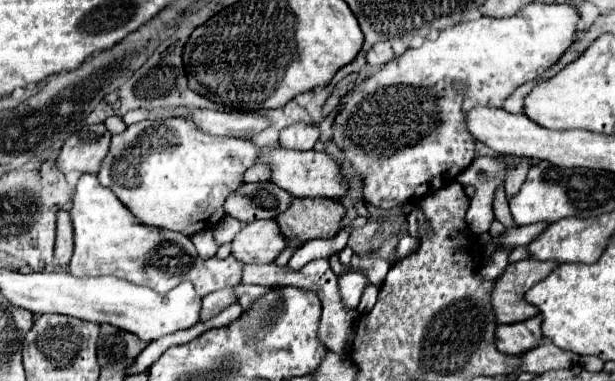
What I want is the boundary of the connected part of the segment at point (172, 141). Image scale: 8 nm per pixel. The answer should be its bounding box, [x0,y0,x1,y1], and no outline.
[99,117,259,237]

